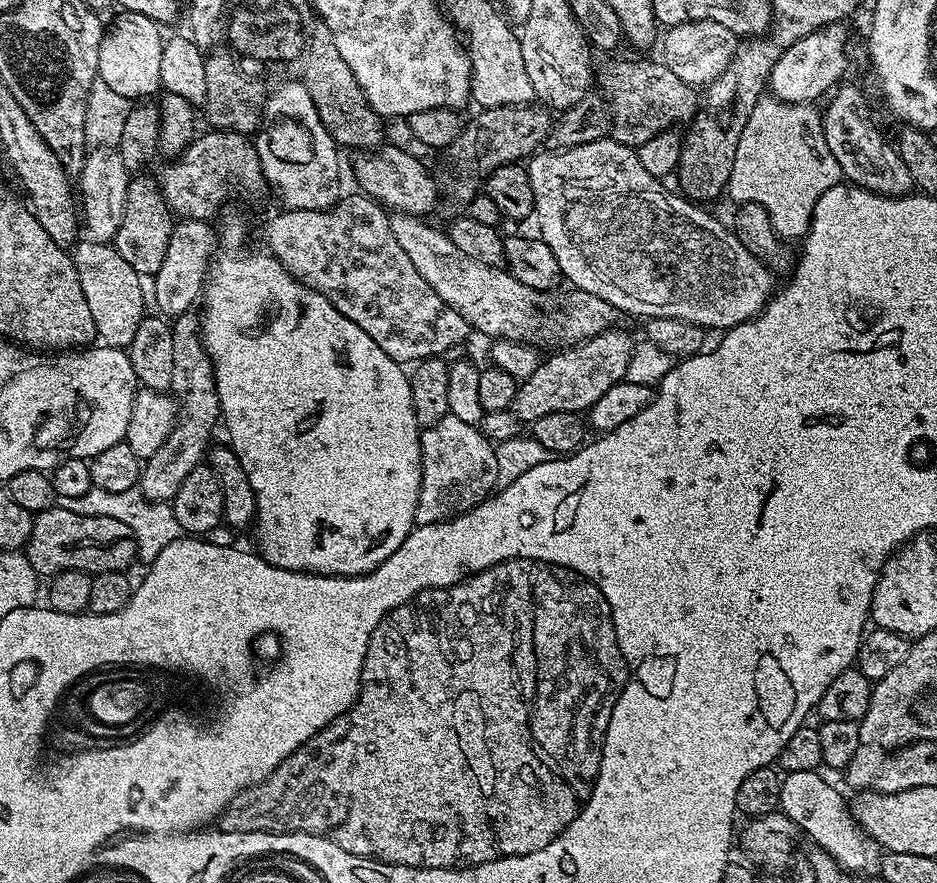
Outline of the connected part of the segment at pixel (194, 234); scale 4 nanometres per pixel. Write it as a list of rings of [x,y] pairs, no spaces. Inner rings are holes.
[[[184,218],[173,227],[170,246],[166,246],[166,259],[151,281],[150,296],[156,299],[155,311],[165,318],[175,318],[183,312],[193,311],[192,303],[199,301],[205,280],[208,279],[208,266],[218,248],[218,232],[208,225],[207,219]]]

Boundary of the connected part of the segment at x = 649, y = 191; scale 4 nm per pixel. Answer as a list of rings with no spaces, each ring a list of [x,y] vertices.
[[[605,138],[594,142],[586,142],[585,145],[576,145],[573,148],[555,150],[556,152],[544,152],[533,155],[527,161],[528,177],[530,186],[534,190],[534,221],[540,227],[539,239],[544,241],[545,246],[554,254],[554,258],[560,267],[560,275],[565,281],[569,280],[573,289],[589,292],[598,298],[602,298],[623,315],[644,316],[645,319],[654,317],[674,317],[705,329],[718,328],[720,332],[733,328],[734,325],[748,321],[748,292],[754,287],[748,284],[748,280],[732,280],[736,272],[726,266],[730,263],[727,259],[731,252],[731,241],[736,236],[731,227],[724,224],[712,224],[712,216],[707,212],[707,207],[693,202],[675,191],[664,193],[664,188],[659,179],[646,170],[640,161],[640,153],[637,149],[627,148],[617,140]]]

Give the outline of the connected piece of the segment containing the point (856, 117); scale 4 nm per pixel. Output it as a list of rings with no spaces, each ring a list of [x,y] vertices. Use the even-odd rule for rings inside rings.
[[[847,84],[839,89],[840,104],[823,105],[822,108],[826,146],[830,146],[830,154],[838,158],[841,173],[859,188],[866,188],[883,196],[909,195],[914,185],[910,170],[906,170],[906,162],[902,162],[890,140],[863,116],[863,94],[854,85]]]

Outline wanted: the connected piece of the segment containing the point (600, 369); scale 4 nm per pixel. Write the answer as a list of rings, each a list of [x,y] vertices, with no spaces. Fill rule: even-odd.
[[[613,326],[605,329],[604,332],[599,333],[597,336],[590,337],[583,343],[565,347],[562,350],[565,352],[556,352],[549,360],[548,357],[541,359],[539,366],[534,370],[534,374],[530,374],[530,378],[526,378],[517,387],[516,397],[510,409],[511,415],[517,421],[531,422],[542,418],[546,414],[558,414],[558,410],[581,414],[587,413],[592,404],[598,402],[598,398],[602,398],[602,394],[606,394],[606,390],[610,390],[610,386],[614,386],[624,379],[626,366],[630,366],[633,347],[634,340],[631,340],[620,329],[620,326]]]

